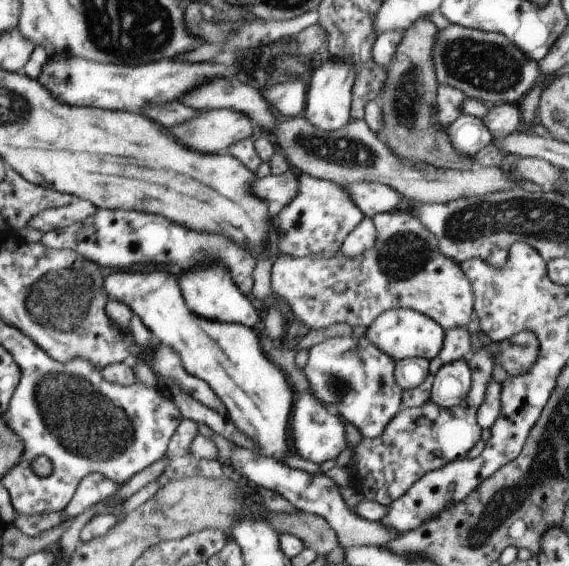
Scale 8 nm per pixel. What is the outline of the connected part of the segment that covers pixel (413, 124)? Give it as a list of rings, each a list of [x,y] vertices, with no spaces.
[[[428,16],[418,18],[403,32],[392,60],[385,67],[386,80],[378,94],[382,110],[382,141],[400,158],[426,162],[443,169],[470,170],[475,166],[472,156],[461,155],[452,148],[446,129],[439,129],[435,119],[435,91],[437,82],[432,64],[432,46],[438,34]]]

